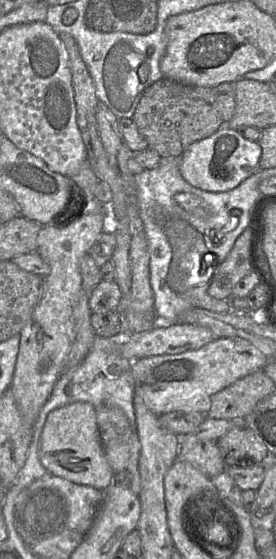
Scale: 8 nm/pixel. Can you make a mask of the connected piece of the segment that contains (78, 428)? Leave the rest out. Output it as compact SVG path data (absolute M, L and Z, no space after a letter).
M70 403L53 409L47 415L40 436L39 458L49 473L76 484L91 486L103 491L112 485L115 473L106 458L97 424L95 407L90 403Z

